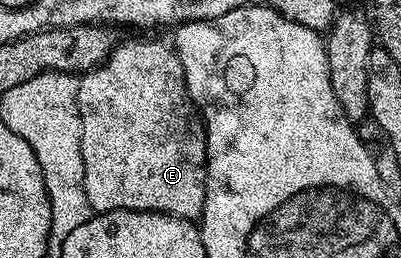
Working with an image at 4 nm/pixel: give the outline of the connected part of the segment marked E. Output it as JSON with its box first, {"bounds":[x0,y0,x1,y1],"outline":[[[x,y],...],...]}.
{"bounds":[78,39,206,221],"outline":[[[130,39],[127,43],[119,42],[111,51],[110,55],[92,71],[87,71],[78,80],[78,108],[80,109],[80,121],[82,122],[82,132],[80,133],[80,153],[84,157],[84,193],[88,197],[88,205],[91,212],[101,213],[104,211],[163,211],[165,215],[179,215],[182,219],[191,221],[201,220],[202,210],[206,204],[206,124],[200,118],[200,112],[194,106],[190,96],[186,93],[186,82],[184,81],[184,69],[180,65],[180,57],[174,52],[173,46],[169,42],[161,43],[158,39]]]}

